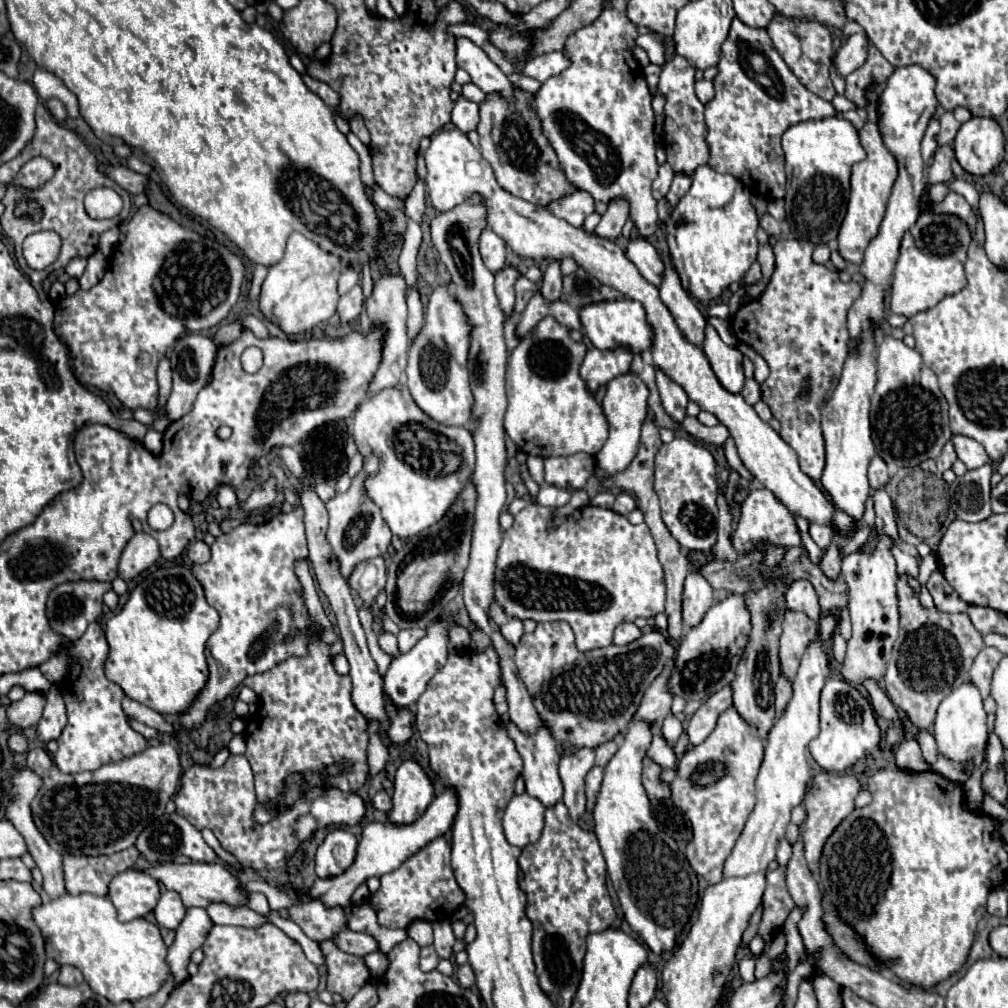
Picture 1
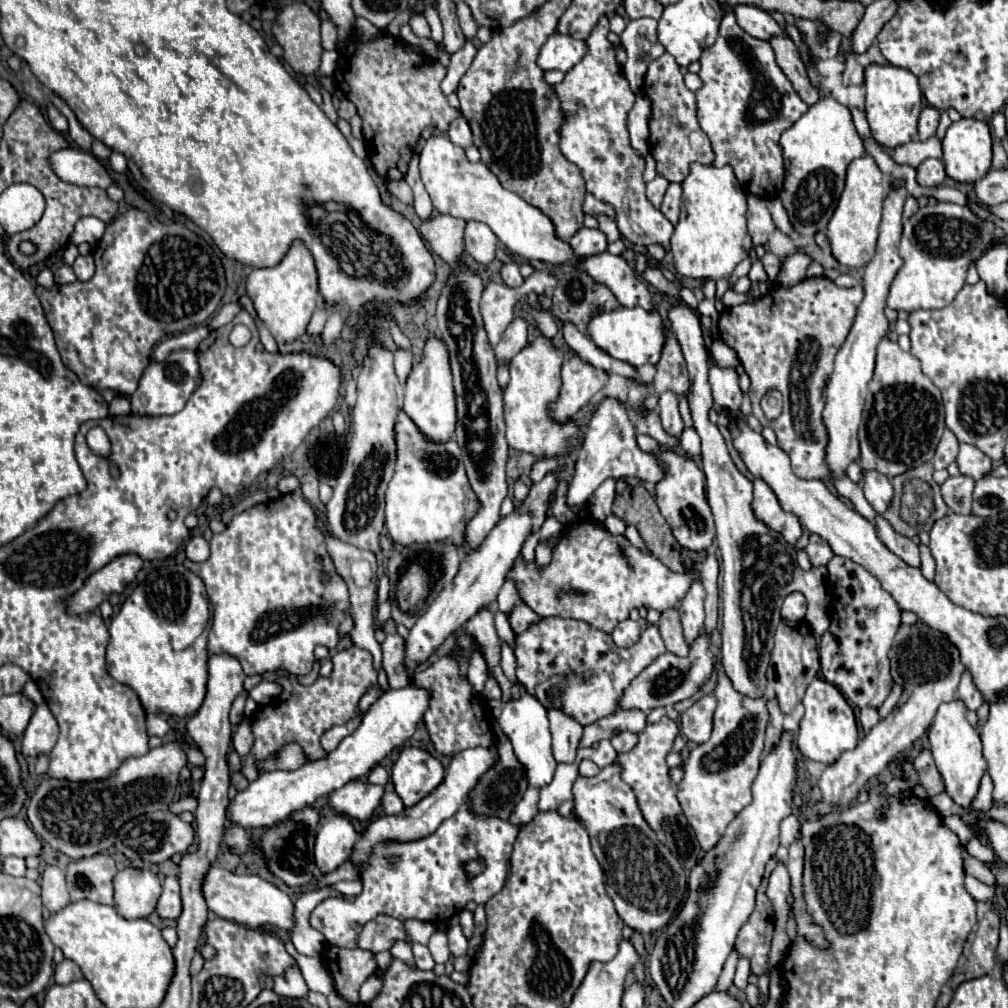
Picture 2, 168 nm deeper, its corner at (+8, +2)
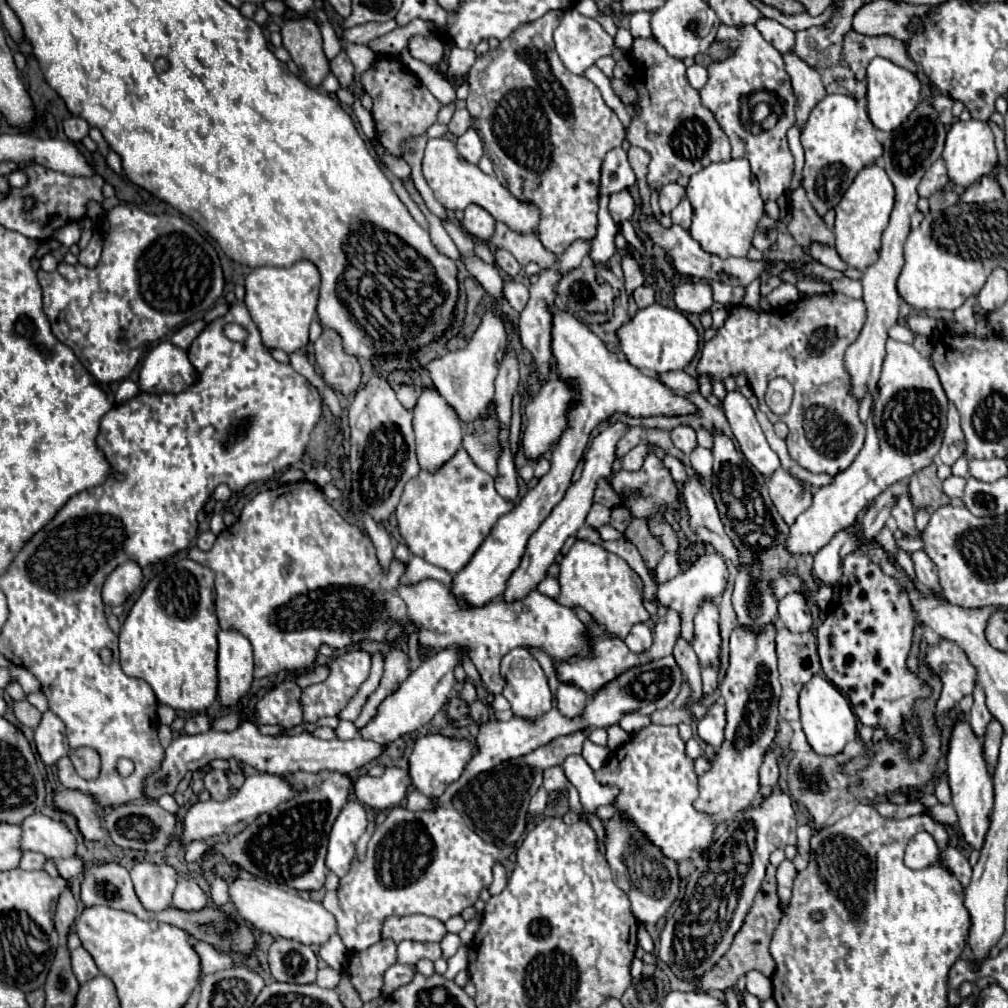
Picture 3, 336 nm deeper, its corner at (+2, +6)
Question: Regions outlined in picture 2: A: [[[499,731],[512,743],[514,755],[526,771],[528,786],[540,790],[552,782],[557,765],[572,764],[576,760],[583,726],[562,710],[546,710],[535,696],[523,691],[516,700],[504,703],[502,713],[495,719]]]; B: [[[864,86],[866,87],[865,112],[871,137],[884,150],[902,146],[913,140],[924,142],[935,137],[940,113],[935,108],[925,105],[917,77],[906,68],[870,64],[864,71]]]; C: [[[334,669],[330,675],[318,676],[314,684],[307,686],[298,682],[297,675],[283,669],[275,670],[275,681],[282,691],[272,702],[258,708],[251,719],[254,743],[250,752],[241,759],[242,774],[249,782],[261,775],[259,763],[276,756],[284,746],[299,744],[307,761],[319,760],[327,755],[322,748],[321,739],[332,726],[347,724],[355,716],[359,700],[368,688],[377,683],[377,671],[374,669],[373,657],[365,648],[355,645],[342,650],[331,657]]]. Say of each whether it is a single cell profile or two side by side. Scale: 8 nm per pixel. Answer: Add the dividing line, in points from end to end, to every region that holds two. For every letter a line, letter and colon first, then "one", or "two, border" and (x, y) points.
A: two, border (547, 711), (551, 754), (557, 764)
B: two, border (925, 105), (919, 112), (916, 127), (917, 137)
C: one

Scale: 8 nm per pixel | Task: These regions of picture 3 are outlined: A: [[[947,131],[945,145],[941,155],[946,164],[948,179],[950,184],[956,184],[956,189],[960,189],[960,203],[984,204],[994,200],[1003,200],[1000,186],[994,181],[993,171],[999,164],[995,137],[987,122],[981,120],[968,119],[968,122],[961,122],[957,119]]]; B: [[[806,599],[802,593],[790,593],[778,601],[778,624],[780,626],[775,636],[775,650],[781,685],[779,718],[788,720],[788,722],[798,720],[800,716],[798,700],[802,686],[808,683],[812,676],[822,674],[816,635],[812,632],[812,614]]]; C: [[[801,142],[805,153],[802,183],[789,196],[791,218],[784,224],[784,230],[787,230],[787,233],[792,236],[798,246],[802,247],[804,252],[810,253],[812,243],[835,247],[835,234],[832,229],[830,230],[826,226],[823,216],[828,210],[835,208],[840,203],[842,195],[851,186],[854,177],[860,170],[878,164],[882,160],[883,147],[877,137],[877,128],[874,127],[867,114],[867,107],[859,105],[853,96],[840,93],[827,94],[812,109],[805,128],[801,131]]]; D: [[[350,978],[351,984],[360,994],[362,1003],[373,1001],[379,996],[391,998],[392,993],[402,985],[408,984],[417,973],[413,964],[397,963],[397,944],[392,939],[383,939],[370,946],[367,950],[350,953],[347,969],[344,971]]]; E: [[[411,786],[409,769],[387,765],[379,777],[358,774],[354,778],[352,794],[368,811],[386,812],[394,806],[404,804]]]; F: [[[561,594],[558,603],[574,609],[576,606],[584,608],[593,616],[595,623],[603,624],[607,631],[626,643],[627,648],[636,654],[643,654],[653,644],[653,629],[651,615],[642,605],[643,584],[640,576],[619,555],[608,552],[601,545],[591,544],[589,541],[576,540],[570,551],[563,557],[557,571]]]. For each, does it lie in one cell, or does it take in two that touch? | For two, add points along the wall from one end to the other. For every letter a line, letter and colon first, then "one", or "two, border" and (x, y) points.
A: two, border (991, 174), (983, 175), (961, 190)
B: two, border (780, 626), (785, 626), (792, 632), (811, 631)
C: two, border (802, 183), (801, 186), (805, 190), (807, 200), (822, 217)
D: two, border (397, 963), (392, 964), (382, 976), (383, 994)
E: one
F: two, border (649, 623), (638, 622), (623, 640)

